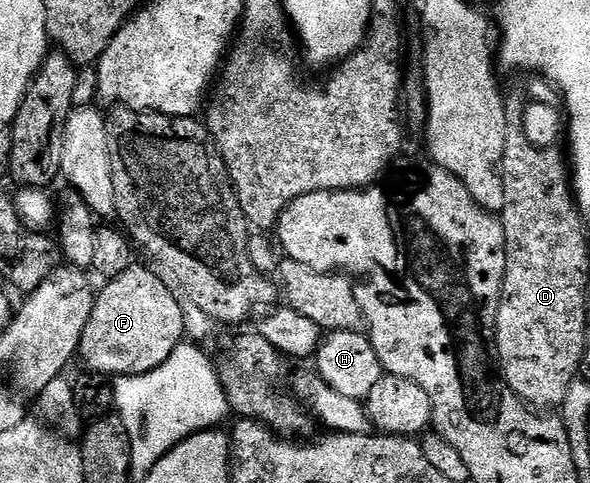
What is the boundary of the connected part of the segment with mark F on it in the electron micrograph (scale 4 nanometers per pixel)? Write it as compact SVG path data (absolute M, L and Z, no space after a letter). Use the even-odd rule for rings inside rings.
M135 262L131 268L124 270L124 274L107 279L105 283L103 283L106 285L103 286L102 292L100 288L100 291L97 293L97 295L95 295L94 309L88 318L88 322L84 326L84 334L82 335L82 340L78 344L80 360L83 360L83 362L90 367L87 369L89 369L91 373L107 378L117 378L120 376L139 376L145 372L156 370L156 366L160 366L164 362L168 362L168 358L172 354L172 350L176 350L176 346L180 343L183 343L184 337L186 336L186 313L184 311L183 301L181 299L178 301L177 298L174 297L175 289L173 287L170 289L169 286L166 285L165 282L153 272L155 269L153 267L150 268L145 268L145 266L142 265L142 262Z

